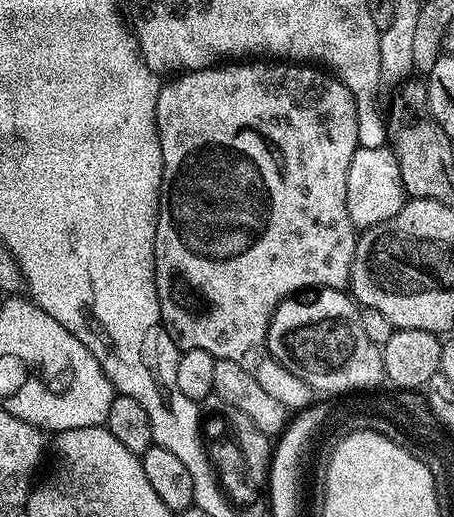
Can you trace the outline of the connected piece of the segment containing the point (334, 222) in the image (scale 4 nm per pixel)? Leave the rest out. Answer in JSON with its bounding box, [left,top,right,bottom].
[155,59,360,411]

